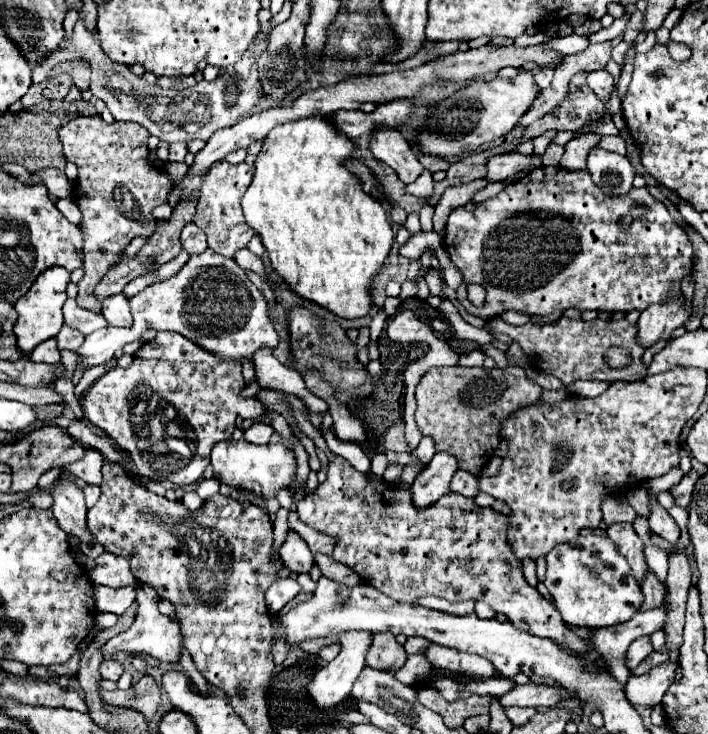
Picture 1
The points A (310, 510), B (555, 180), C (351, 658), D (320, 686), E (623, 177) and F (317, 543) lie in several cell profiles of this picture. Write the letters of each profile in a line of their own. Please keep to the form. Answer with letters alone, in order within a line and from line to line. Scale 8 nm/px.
A
B
C D
E
F

